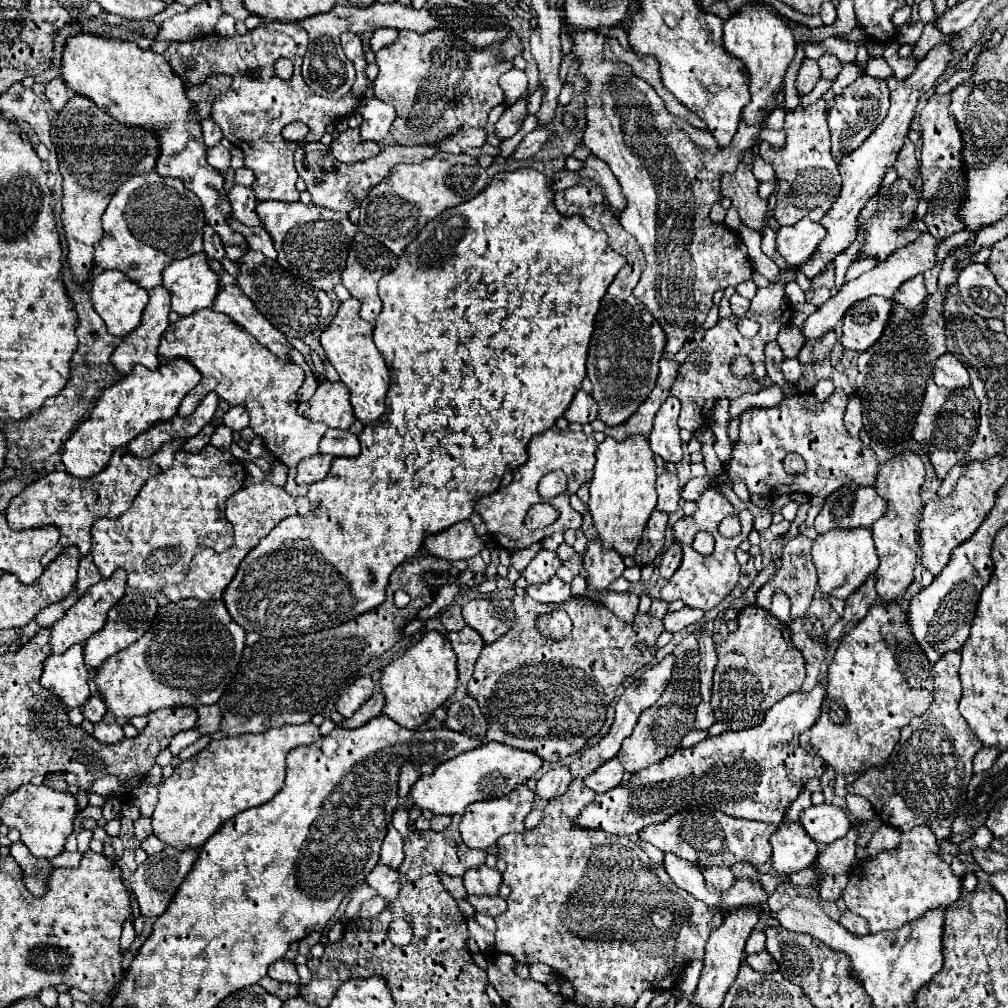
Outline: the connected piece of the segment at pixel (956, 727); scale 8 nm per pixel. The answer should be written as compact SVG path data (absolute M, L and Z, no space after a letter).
M946 652L932 666L934 702L930 708L904 726L900 740L888 758L890 764L886 764L882 770L870 768L848 786L850 794L870 800L876 818L886 824L890 820L890 826L902 832L926 824L934 830L938 840L944 840L950 834L950 826L960 810L960 804L966 798L966 786L972 778L972 758L982 744L958 712L958 702L962 696L958 668L958 652Z

